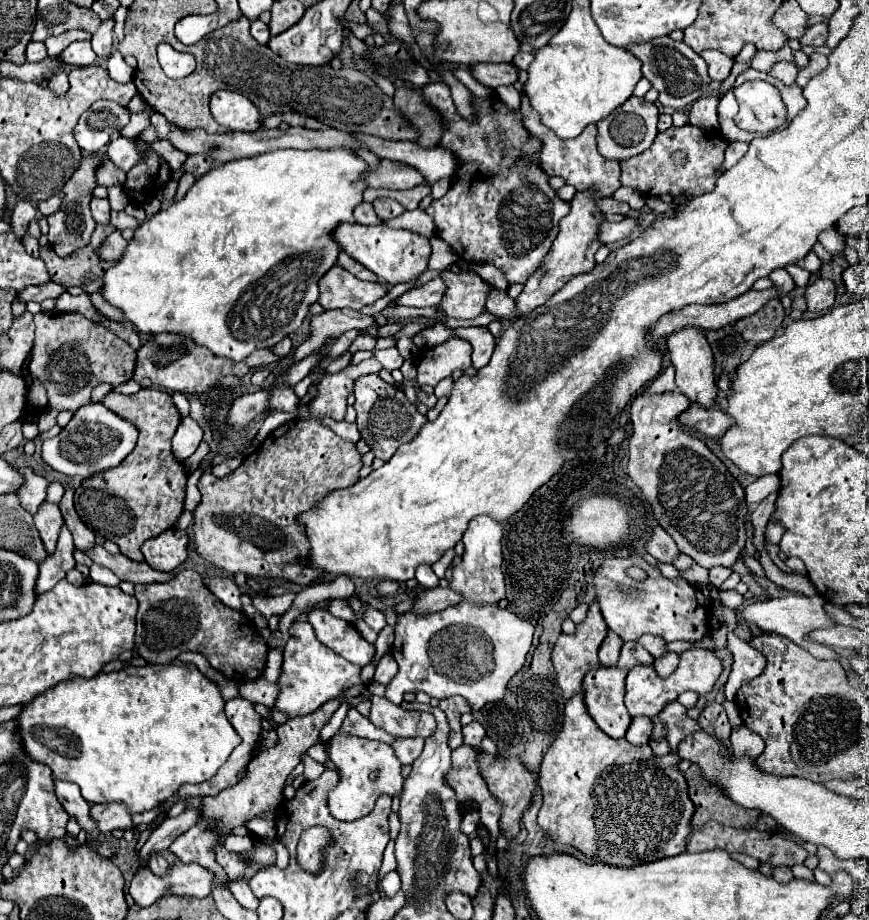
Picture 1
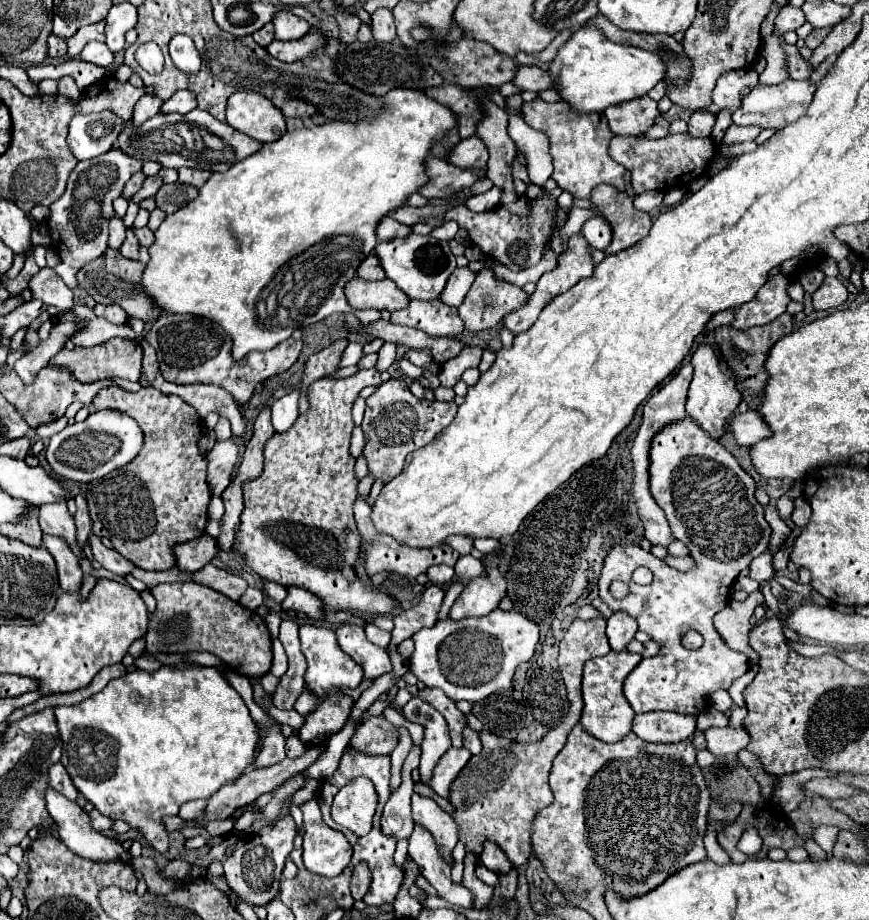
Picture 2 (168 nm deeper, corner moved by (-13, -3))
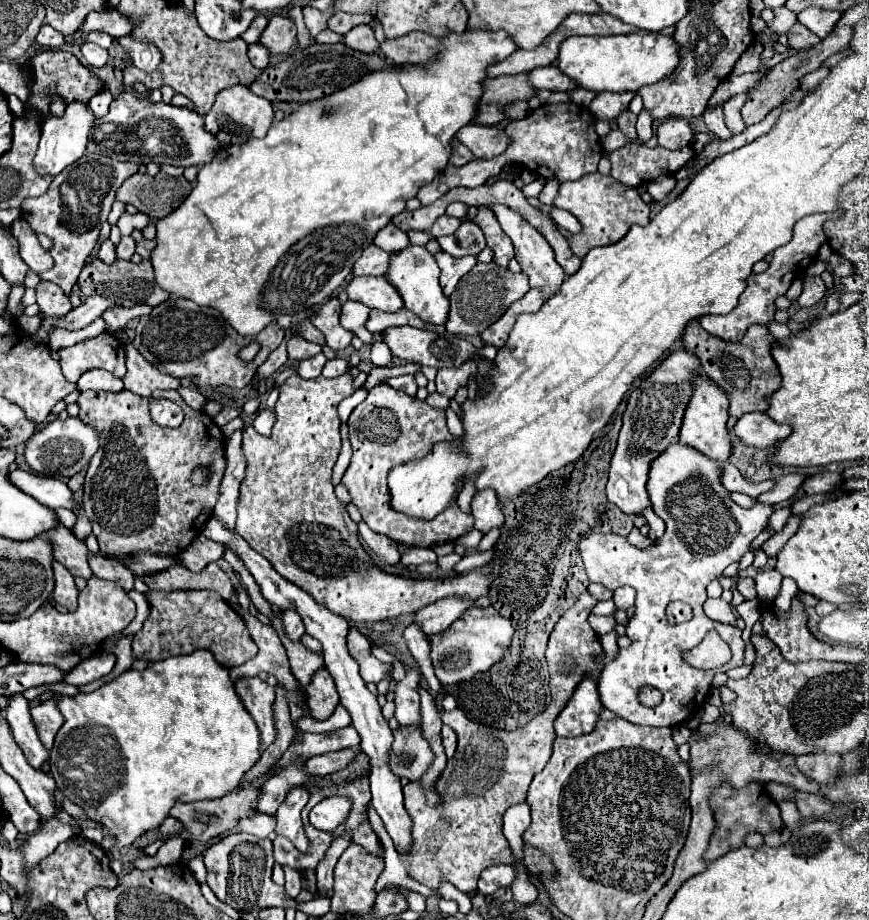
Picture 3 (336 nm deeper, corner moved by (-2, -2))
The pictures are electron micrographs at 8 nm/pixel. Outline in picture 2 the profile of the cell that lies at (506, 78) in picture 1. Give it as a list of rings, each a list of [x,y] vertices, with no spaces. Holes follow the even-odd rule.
[[[532,65],[532,67],[518,67],[514,85],[518,85],[524,91],[544,91],[552,87],[552,77],[548,71]]]

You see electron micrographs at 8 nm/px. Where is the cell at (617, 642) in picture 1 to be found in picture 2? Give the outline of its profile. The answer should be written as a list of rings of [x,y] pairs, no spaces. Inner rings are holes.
[[[614,611],[612,617],[606,619],[608,627],[606,627],[606,637],[610,641],[610,647],[614,651],[622,651],[626,649],[626,643],[634,637],[634,633],[638,631],[636,619],[626,615],[626,611]]]

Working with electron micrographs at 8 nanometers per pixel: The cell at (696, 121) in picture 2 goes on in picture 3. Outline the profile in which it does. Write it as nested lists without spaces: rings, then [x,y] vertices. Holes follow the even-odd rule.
[[[667,118],[657,128],[659,146],[663,146],[667,150],[683,148],[683,146],[687,146],[691,142],[691,138],[693,138],[691,126],[683,118]]]

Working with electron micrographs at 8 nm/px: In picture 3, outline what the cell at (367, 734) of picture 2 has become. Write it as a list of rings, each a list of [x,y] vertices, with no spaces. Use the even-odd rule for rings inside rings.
[[[343,748],[343,750],[337,750],[337,752],[327,752],[327,754],[319,754],[315,758],[309,758],[303,766],[305,774],[309,776],[327,776],[327,774],[333,774],[333,772],[339,772],[343,768],[347,768],[355,758],[357,758],[359,750],[353,750],[353,748]]]

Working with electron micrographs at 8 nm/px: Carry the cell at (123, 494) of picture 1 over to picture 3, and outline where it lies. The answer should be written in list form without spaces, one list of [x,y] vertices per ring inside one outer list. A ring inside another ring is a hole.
[[[85,390],[79,392],[77,404],[81,408],[79,418],[83,422],[93,424],[97,430],[101,430],[101,434],[109,434],[105,436],[103,446],[91,458],[83,486],[83,512],[93,526],[93,534],[99,542],[101,554],[107,558],[117,558],[119,562],[131,558],[131,554],[137,552],[177,556],[203,530],[217,502],[219,482],[225,472],[225,452],[223,452],[225,438],[219,426],[203,412],[191,410],[177,390],[157,390],[149,398],[131,394],[127,390],[121,390],[117,394]],[[161,398],[179,402],[179,406],[183,408],[185,420],[179,428],[163,428],[153,422],[149,414],[149,402]],[[199,466],[209,466],[211,470],[203,486],[195,486],[191,482],[191,474]]]

